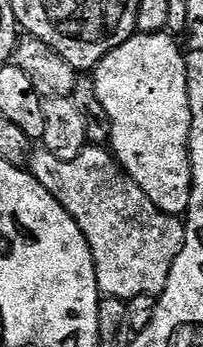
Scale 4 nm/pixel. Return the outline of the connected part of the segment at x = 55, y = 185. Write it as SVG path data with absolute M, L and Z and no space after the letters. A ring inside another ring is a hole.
M87 145L76 160L56 160L56 156L42 148L39 154L38 151L31 153L28 169L44 188L48 188L48 192L52 192L52 196L56 196L56 200L60 200L60 204L64 204L72 220L80 224L80 232L84 232L92 248L99 291L105 297L129 300L145 294L161 295L168 284L172 264L176 264L176 256L180 256L180 248L184 248L186 227L181 217L165 214L156 208L156 204L144 196L144 188L126 175L113 153L101 146Z

